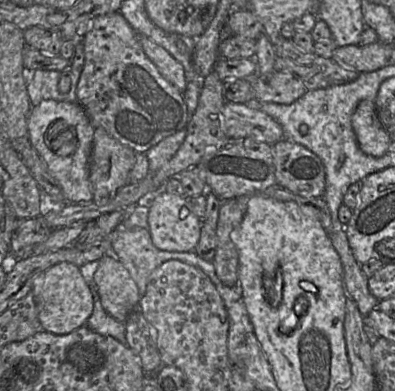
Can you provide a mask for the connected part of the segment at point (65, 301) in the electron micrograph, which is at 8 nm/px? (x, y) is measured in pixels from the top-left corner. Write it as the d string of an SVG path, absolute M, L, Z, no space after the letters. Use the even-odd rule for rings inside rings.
M59 262L34 279L31 292L39 321L45 331L65 335L86 325L93 311L93 297L79 268L70 262Z

